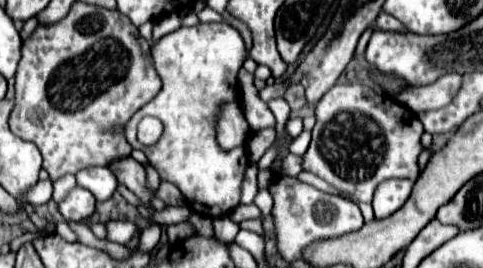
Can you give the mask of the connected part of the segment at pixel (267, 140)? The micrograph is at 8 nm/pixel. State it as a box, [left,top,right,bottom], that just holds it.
[246,130,274,162]

